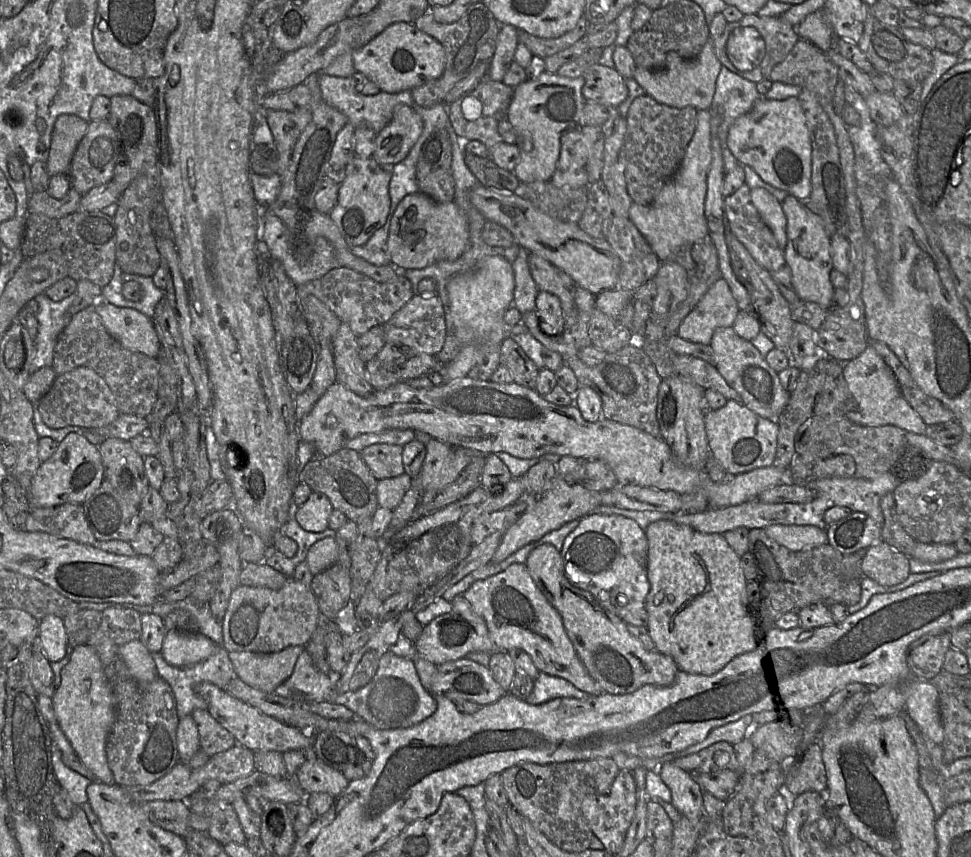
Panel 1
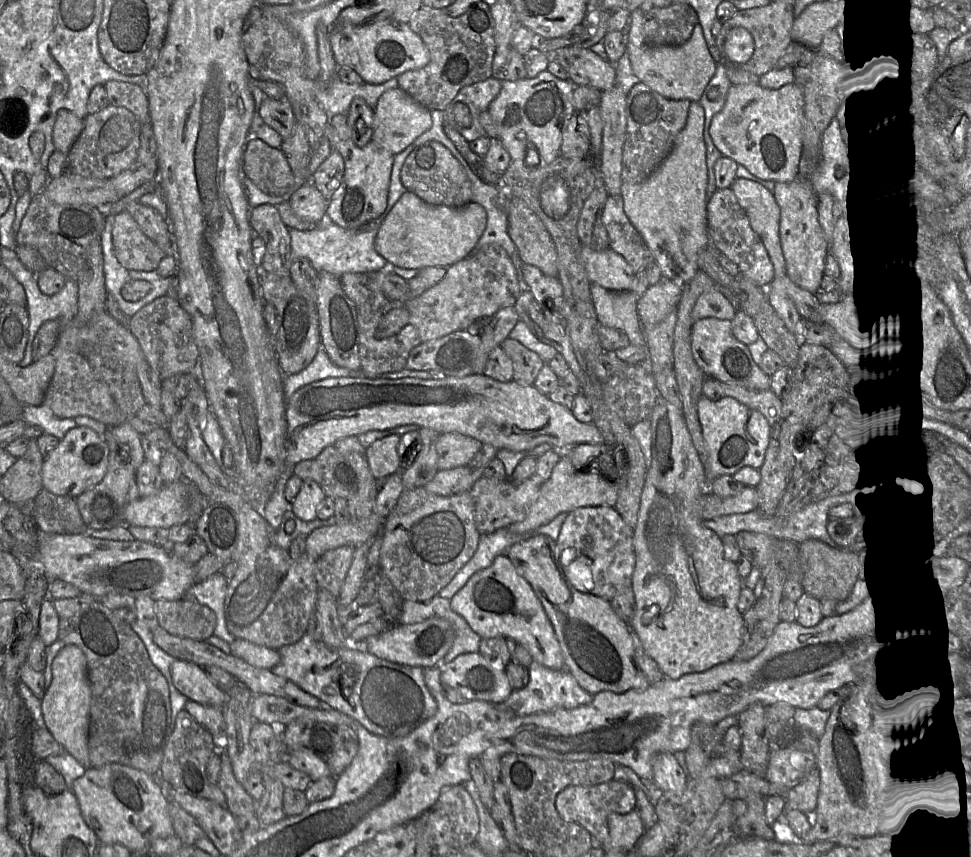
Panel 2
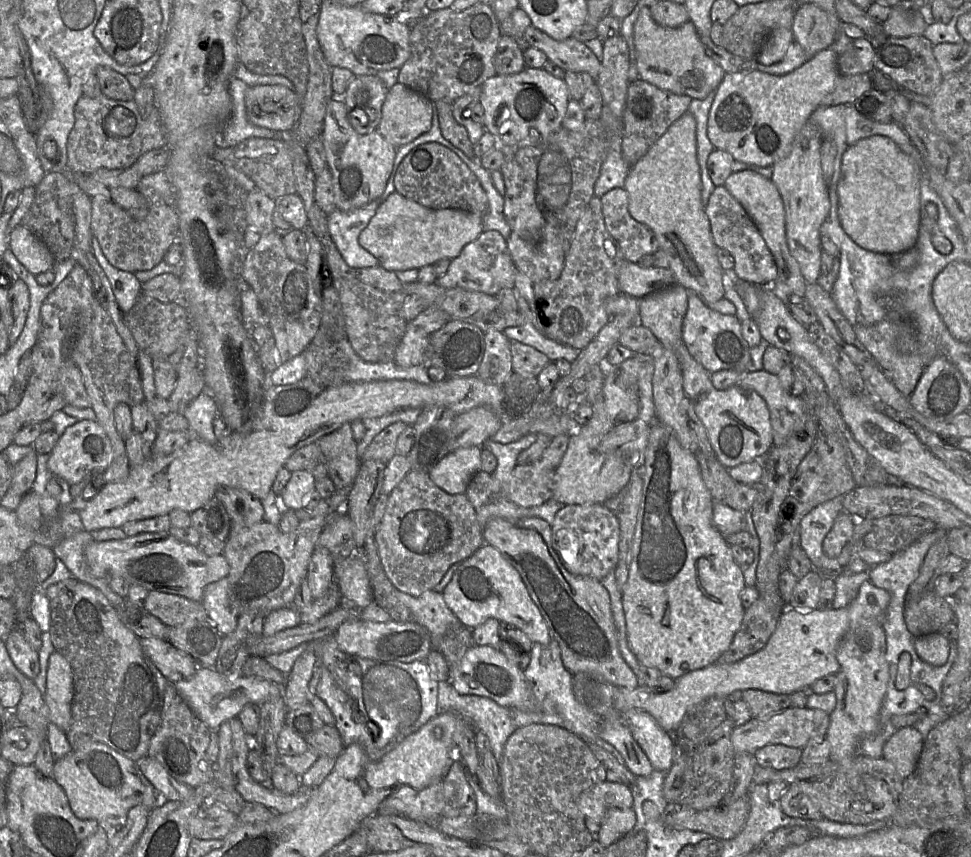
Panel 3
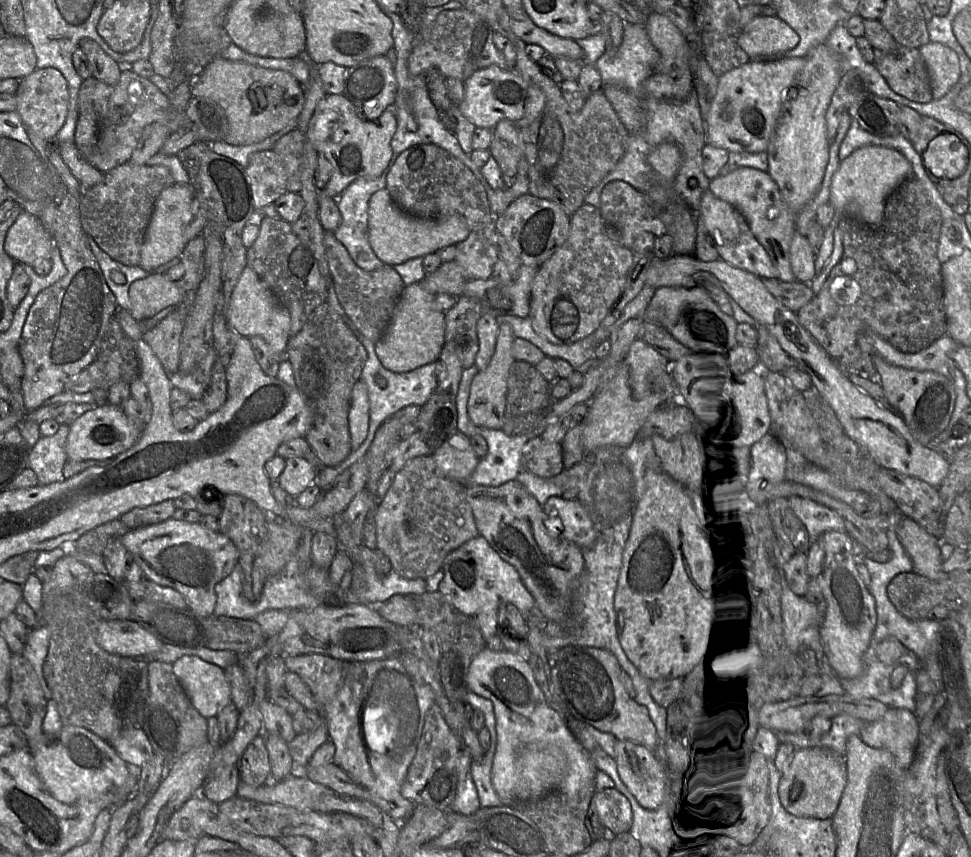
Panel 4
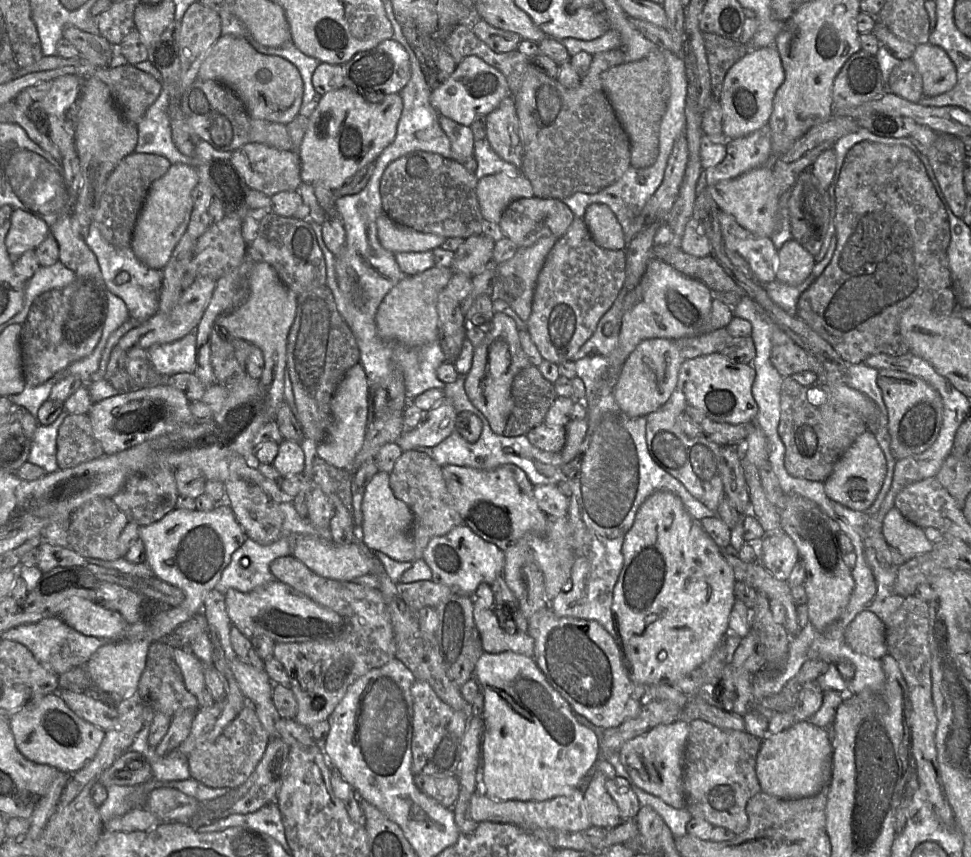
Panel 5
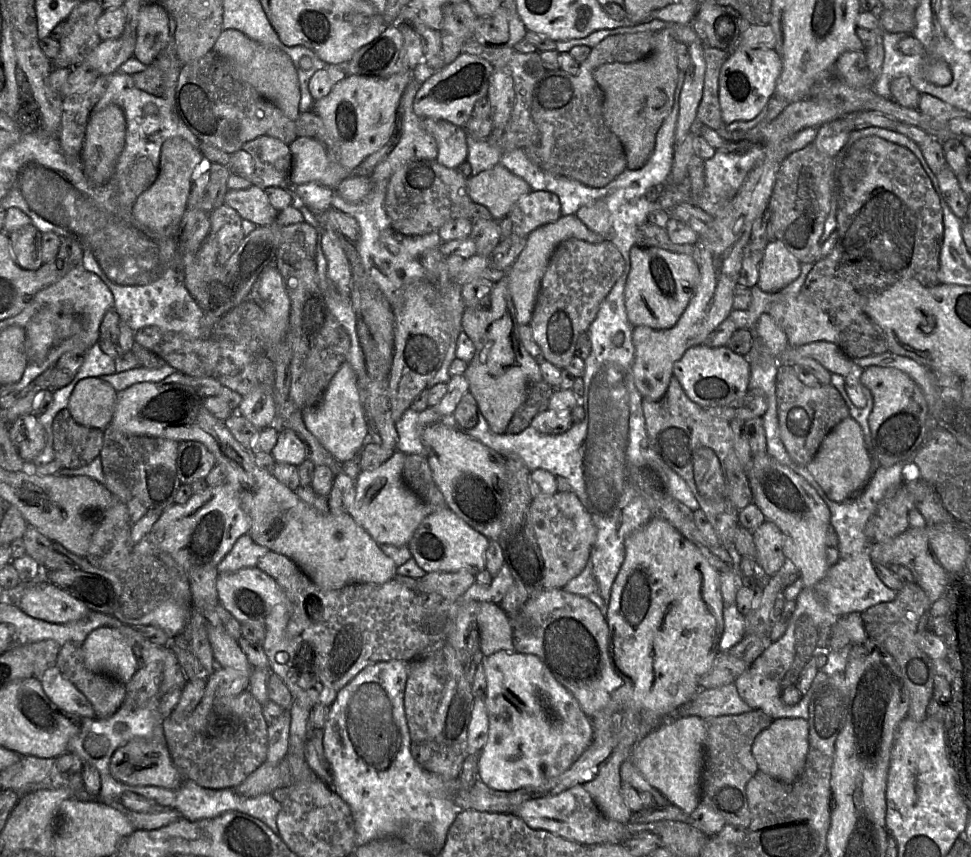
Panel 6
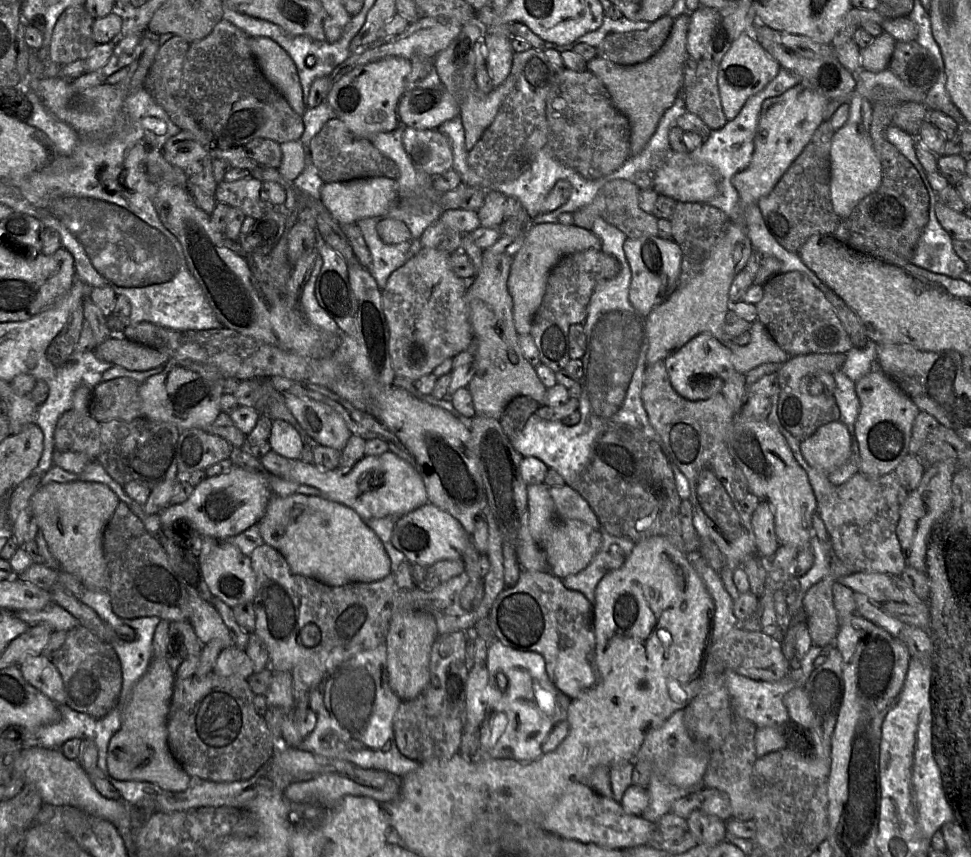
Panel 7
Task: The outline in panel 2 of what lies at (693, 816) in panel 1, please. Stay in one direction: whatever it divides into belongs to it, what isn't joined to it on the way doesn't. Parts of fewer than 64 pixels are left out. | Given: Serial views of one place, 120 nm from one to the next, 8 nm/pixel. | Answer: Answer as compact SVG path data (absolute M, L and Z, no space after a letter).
M663 752L652 757L653 781L663 792L682 794L689 782L685 771L674 753Z

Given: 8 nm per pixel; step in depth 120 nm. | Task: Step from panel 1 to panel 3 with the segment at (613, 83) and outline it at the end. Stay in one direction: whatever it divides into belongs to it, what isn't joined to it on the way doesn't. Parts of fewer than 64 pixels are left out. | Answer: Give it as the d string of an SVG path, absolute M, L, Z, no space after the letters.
M531 24L524 32L524 41L543 51L548 60L565 71L585 72L595 81L599 76L601 61L583 42L575 38L556 40Z

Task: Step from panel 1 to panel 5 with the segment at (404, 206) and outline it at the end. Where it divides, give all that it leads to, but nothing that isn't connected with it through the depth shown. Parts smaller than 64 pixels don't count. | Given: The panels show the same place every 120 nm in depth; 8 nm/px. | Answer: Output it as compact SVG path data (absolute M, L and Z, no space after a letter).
M385 212L378 216L376 224L381 245L394 254L398 252L432 251L441 247L447 239L442 235L423 233L397 224Z

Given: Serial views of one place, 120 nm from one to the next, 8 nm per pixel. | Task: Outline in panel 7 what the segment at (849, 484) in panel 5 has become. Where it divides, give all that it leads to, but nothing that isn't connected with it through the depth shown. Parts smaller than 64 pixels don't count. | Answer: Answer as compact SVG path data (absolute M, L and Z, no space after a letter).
M831 422L801 442L800 449L811 467L828 475L851 458L851 436L844 423Z

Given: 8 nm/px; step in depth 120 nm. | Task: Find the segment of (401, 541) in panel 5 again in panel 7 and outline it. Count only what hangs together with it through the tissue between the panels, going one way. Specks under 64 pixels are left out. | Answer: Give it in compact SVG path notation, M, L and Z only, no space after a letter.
M390 451L379 456L365 455L349 472L342 472L339 468L320 470L313 463L294 460L284 479L319 489L321 498L352 508L365 521L389 516L398 518L430 503L417 468Z

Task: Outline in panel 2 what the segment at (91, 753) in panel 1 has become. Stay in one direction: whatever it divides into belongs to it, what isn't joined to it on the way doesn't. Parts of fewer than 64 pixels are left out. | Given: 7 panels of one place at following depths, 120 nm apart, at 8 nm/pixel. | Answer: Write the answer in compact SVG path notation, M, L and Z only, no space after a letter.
M65 646L52 662L52 682L42 699L42 712L46 727L53 737L85 769L91 767L88 750L90 699L86 657L79 647Z

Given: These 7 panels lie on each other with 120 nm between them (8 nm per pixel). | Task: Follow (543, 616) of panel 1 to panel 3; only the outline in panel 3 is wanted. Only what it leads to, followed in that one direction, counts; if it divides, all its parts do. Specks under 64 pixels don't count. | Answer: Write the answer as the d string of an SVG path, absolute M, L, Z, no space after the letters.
M485 542L474 554L457 564L442 596L448 608L465 626L474 629L487 619L494 618L522 630L533 643L550 643L552 635L521 575L499 550Z

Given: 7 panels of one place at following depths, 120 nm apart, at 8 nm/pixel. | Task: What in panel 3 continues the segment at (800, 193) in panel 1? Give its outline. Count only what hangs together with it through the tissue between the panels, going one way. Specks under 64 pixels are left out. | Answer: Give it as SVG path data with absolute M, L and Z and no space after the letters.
M831 49L818 52L800 67L782 76L767 74L759 70L725 73L709 112L708 138L715 148L730 153L737 161L760 167L772 167L789 155L802 128L822 99L834 89L840 77L838 55Z

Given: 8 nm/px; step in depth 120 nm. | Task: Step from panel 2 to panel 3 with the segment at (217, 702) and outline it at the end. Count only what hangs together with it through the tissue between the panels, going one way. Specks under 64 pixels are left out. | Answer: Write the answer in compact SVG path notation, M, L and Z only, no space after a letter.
M140 638L143 652L170 682L192 677L197 669L197 662L187 653L175 648L167 640L159 638Z

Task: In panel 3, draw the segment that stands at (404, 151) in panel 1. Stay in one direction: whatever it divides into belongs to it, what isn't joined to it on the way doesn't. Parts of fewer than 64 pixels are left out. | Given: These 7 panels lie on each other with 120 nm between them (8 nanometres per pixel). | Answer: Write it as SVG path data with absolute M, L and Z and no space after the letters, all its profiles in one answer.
M397 82L387 92L377 131L396 148L430 130L434 103Z

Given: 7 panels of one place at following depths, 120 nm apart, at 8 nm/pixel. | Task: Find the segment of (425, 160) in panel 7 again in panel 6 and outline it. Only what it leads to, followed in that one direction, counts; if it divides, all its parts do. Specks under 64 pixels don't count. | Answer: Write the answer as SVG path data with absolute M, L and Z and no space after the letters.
M435 118L422 119L422 126L437 143L436 161L439 164L448 168L457 168L467 160L468 144L465 128Z

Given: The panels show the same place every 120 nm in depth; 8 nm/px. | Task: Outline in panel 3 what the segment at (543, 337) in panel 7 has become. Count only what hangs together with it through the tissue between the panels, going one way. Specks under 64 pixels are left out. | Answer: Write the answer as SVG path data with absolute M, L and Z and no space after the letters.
M593 196L577 221L560 277L554 281L545 280L533 284L545 337L578 350L585 349L611 320L604 301L620 293L617 275L623 261L627 260L617 241L606 229L601 197Z

